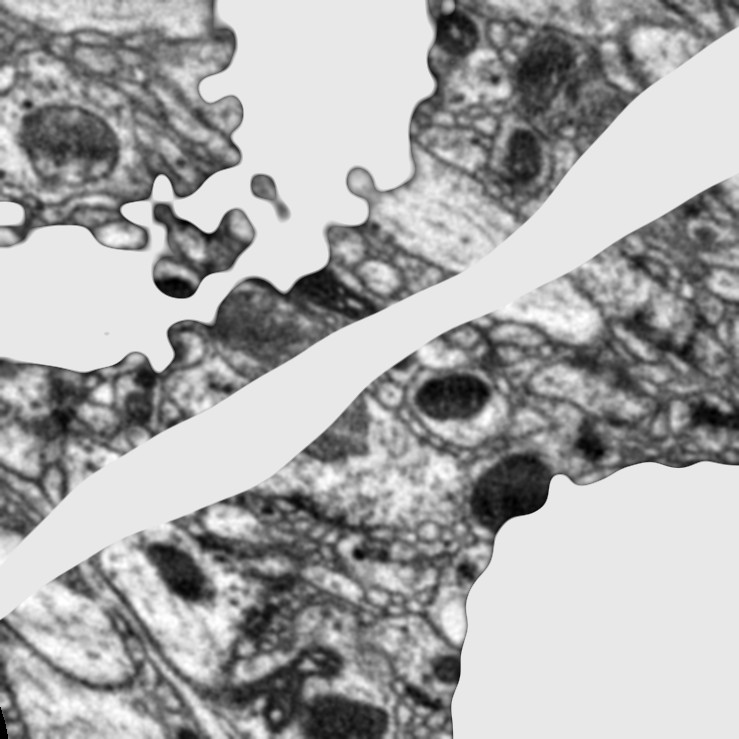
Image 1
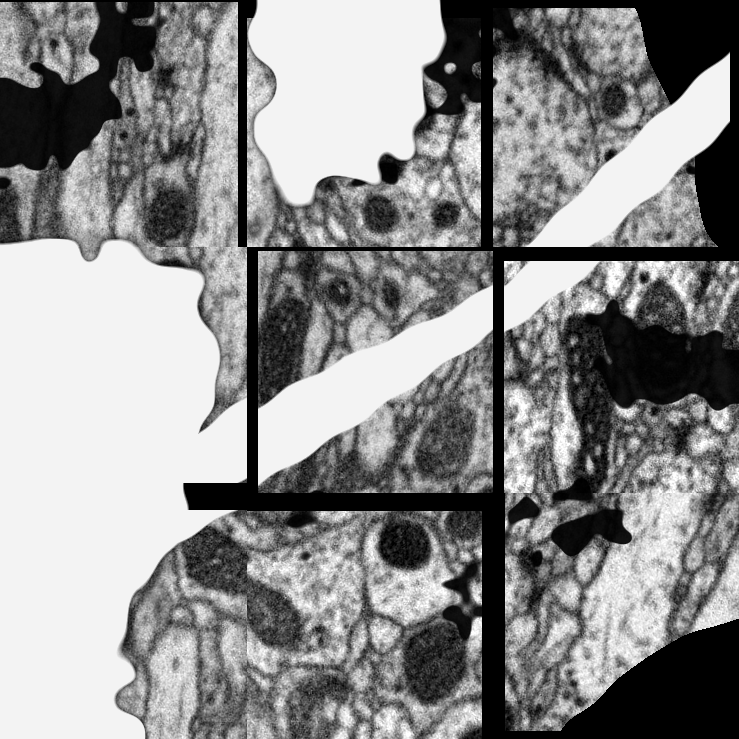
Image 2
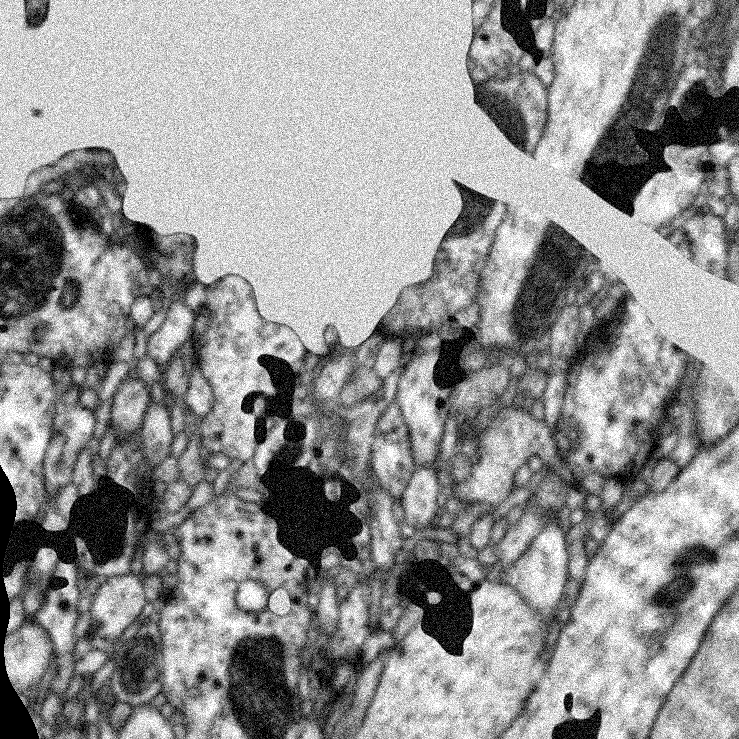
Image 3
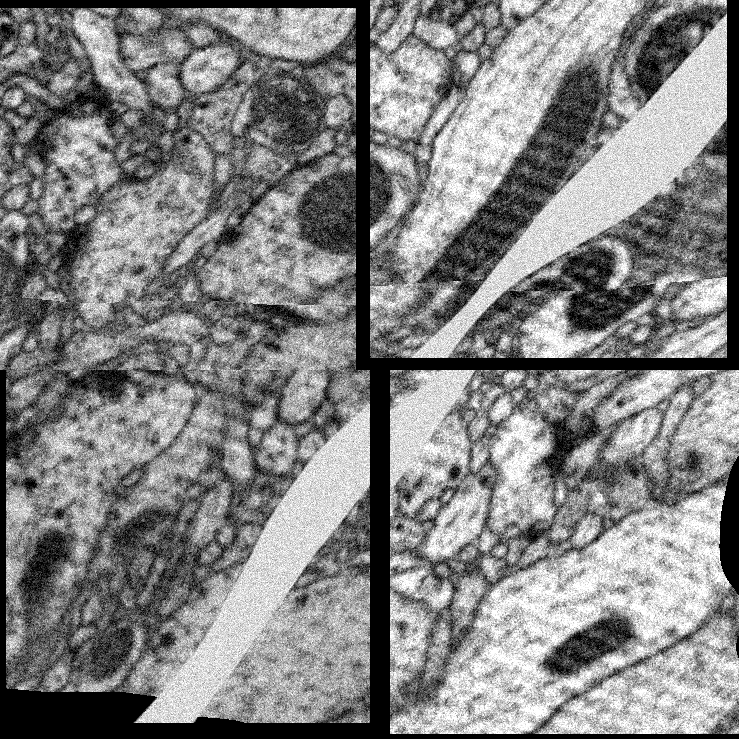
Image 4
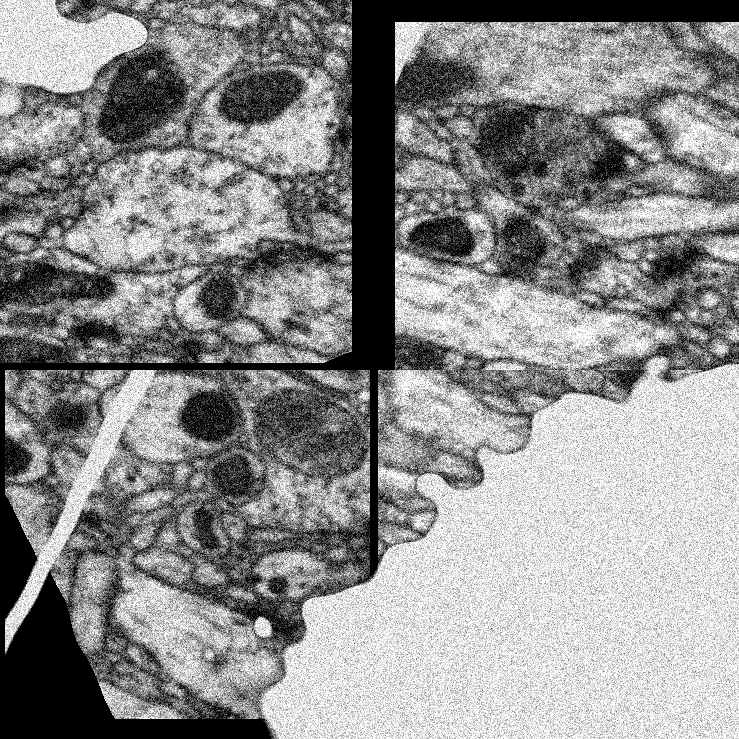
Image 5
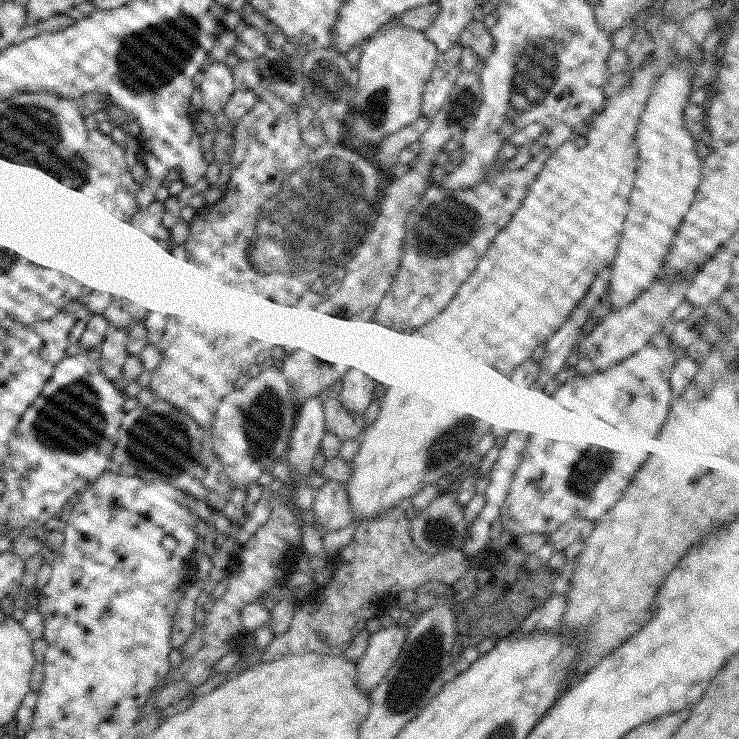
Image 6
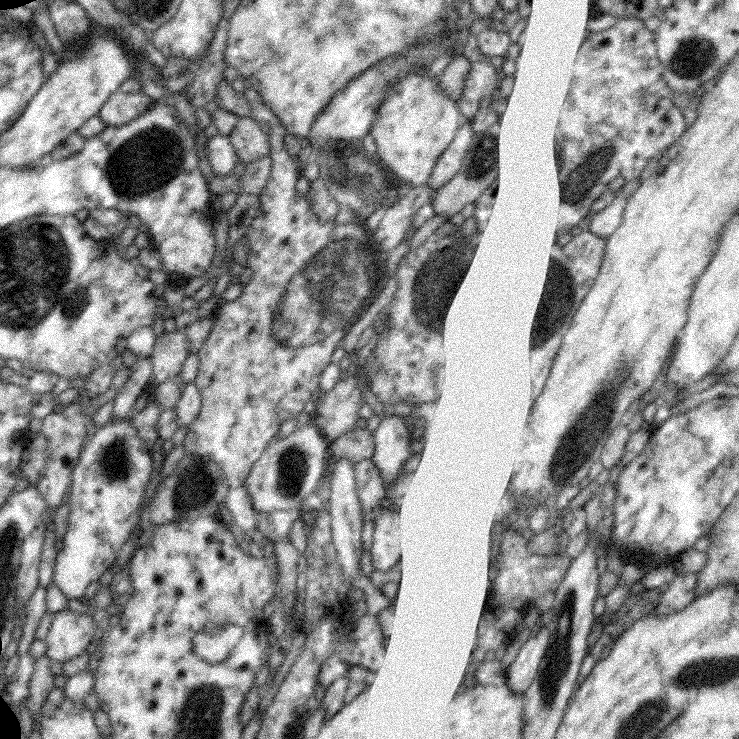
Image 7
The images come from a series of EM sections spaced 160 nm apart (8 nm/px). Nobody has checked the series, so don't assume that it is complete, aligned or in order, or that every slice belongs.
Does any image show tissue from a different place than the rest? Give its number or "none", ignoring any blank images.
none

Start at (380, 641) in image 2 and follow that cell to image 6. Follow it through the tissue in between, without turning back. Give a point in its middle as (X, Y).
(447, 69)

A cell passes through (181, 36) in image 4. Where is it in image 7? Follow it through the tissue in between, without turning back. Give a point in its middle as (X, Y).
(250, 142)

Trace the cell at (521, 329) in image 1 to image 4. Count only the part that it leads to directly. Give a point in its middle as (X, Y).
(278, 450)

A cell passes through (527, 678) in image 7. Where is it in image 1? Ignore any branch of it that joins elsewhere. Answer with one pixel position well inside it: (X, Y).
(733, 285)

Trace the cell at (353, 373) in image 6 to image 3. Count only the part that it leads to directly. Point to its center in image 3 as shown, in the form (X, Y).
(425, 389)

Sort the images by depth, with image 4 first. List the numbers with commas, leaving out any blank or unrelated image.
4, 3, 7, 6, 1, 5, 2

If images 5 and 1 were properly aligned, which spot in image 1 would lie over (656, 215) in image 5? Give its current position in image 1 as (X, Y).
(706, 249)

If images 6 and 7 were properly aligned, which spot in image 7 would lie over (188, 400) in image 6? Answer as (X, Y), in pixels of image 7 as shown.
(230, 434)

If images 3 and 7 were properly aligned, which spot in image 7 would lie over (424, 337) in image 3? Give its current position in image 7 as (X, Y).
(402, 418)

